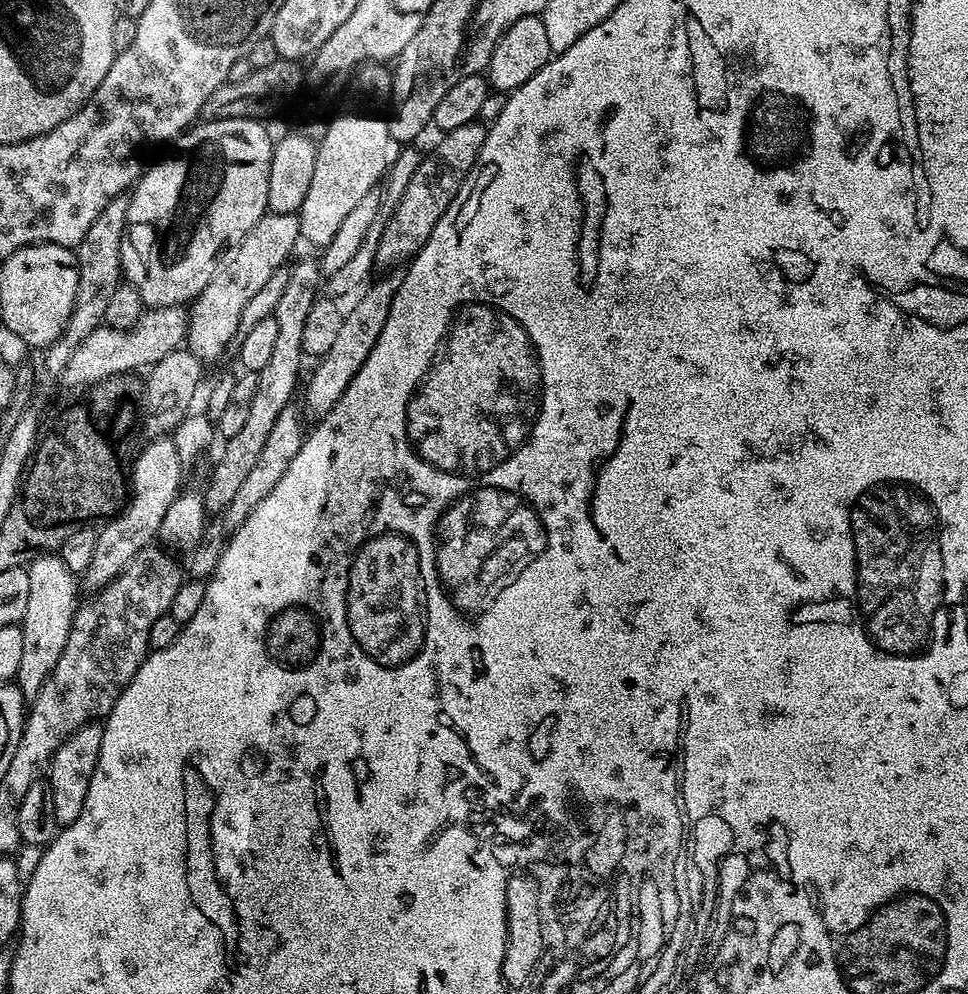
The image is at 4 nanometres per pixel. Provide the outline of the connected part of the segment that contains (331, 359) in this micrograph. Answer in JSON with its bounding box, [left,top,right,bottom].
[302,270,402,418]

